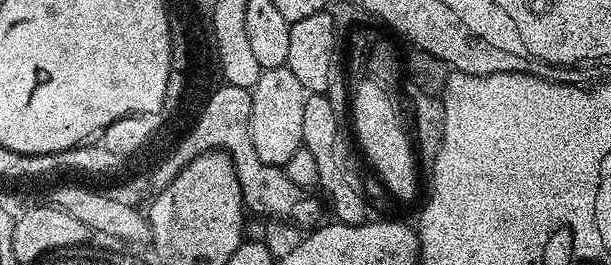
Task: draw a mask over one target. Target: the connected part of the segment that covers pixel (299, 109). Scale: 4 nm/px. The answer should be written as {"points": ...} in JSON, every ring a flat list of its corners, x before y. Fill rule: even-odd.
{"points":[[288,66,261,71,258,81,250,89,252,108,249,117,249,135,254,153,266,161,266,165,284,167,290,157,304,146,302,137,302,116,306,110,308,95,302,81,290,73]]}

